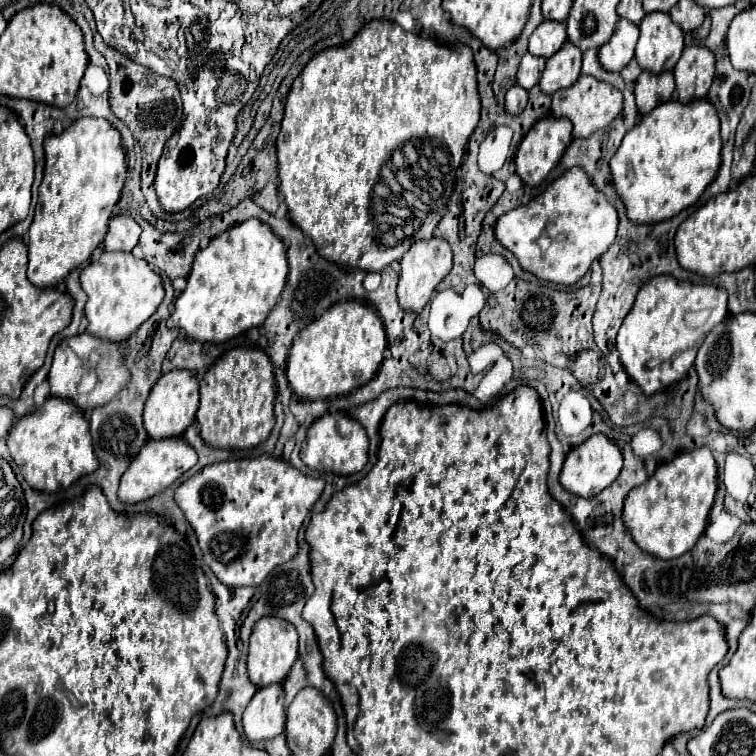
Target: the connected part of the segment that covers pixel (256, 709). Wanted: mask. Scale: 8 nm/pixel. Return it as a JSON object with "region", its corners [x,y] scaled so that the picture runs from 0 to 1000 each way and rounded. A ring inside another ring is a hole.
{"region":[[[370,903],[339,914],[320,948],[323,970],[331,980],[360,978],[376,967],[376,951],[378,951],[376,922],[378,917]]]}

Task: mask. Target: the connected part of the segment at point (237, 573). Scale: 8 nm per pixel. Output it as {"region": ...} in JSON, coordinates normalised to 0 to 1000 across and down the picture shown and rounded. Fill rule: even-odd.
{"region":[[[344,602],[275,615],[230,652],[259,702],[270,745],[299,776],[341,776],[360,753],[392,734],[394,702],[429,649],[429,634],[407,631],[376,607]]]}

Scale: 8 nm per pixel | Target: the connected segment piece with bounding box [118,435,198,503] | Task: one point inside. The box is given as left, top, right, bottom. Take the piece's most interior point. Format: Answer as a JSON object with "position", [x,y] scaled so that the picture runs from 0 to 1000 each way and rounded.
{"position":[210,612]}

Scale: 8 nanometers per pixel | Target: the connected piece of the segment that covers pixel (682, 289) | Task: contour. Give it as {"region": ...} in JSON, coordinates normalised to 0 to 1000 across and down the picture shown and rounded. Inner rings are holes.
{"region":[[[884,364],[862,366],[862,372],[854,372],[847,380],[841,401],[831,414],[831,419],[825,422],[825,430],[820,433],[815,446],[823,485],[847,509],[852,522],[862,522],[870,515],[892,504],[899,504],[918,483],[921,467],[931,446],[939,440],[944,430],[958,425],[960,417],[963,417],[963,388],[958,388],[955,380],[918,377],[910,372],[897,372]],[[923,411],[939,414],[934,427],[926,433],[910,433],[905,427],[905,417]]]}

